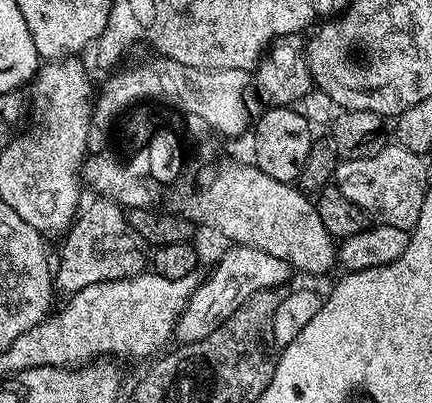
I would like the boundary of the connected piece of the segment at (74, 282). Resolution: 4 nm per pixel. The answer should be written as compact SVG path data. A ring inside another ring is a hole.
M94 198L90 205L79 211L65 233L62 253L56 256L54 286L59 293L73 294L96 282L123 280L136 276L148 264L148 245L132 230L126 212L115 200Z

